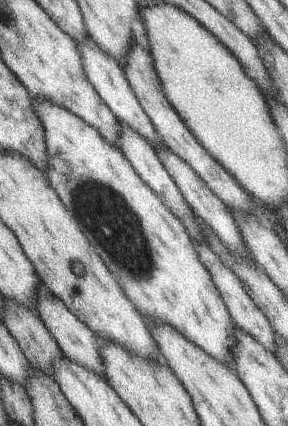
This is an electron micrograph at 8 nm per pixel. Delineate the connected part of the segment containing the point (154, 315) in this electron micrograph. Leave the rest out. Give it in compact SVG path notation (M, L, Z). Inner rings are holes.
M34 99L33 109L42 123L45 134L45 145L47 148L45 176L52 185L52 188L58 193L64 206L78 221L81 231L86 235L91 246L95 248L102 262L108 267L108 270L114 275L114 278L117 278L118 284L120 288L122 288L123 293L127 296L127 299L135 304L135 307L141 312L142 316L146 318L147 322L152 321L153 323L162 323L168 327L172 327L175 331L180 332L183 337L186 337L190 342L200 347L207 355L212 355L221 363L232 366L233 346L235 345L235 333L233 332L235 323L229 315L228 309L218 289L212 282L211 274L199 259L193 243L194 240L192 240L191 236L188 234L182 221L164 204L163 200L160 200L160 197L142 180L142 178L138 176L138 173L132 168L130 161L125 157L123 151L115 144L108 142L94 127L84 122L79 116L73 115L67 108L58 107L57 104L51 103L46 99Z

